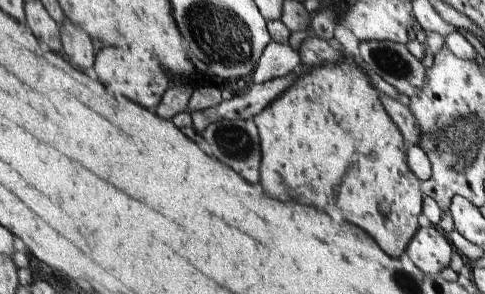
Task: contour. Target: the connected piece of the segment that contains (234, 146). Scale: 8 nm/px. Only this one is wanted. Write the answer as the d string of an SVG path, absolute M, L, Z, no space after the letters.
M220 117L218 122L209 124L202 135L220 162L226 162L226 166L238 170L242 178L256 184L260 180L260 144L257 126L252 120L231 121Z

